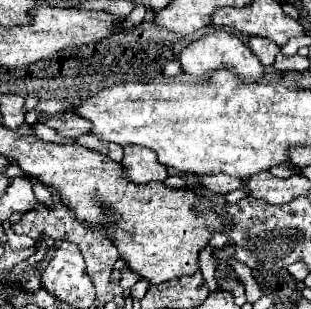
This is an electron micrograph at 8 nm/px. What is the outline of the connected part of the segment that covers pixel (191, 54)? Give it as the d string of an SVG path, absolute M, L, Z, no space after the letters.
M212 29L208 35L188 43L182 53L180 53L180 63L182 63L182 71L196 77L196 79L208 79L212 71L216 69L232 69L242 81L258 81L264 75L264 67L258 65L258 57L254 57L252 49L248 49L248 45L234 33L228 33L224 29Z

